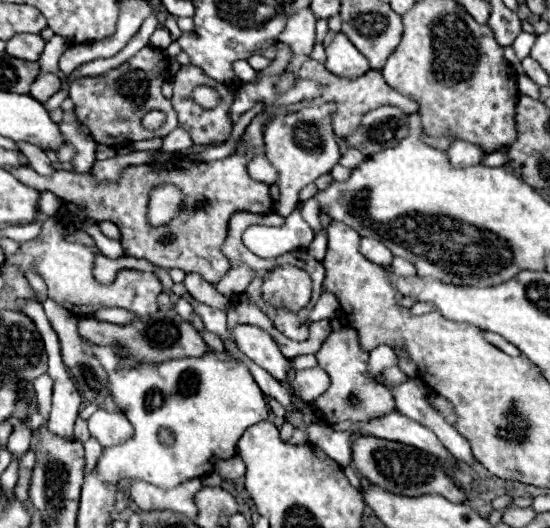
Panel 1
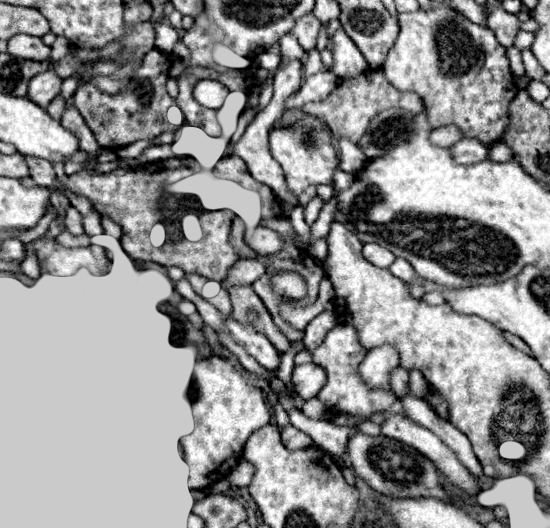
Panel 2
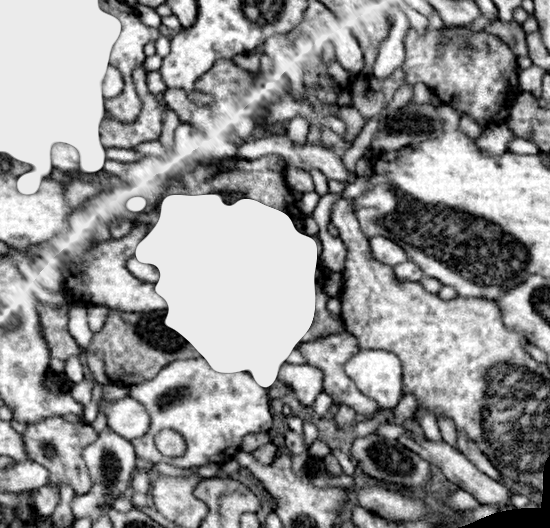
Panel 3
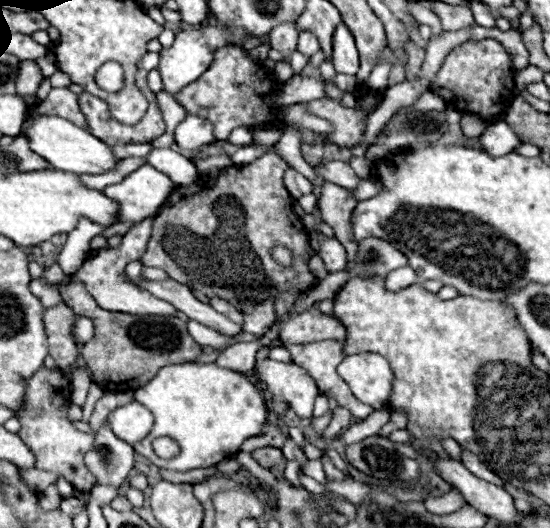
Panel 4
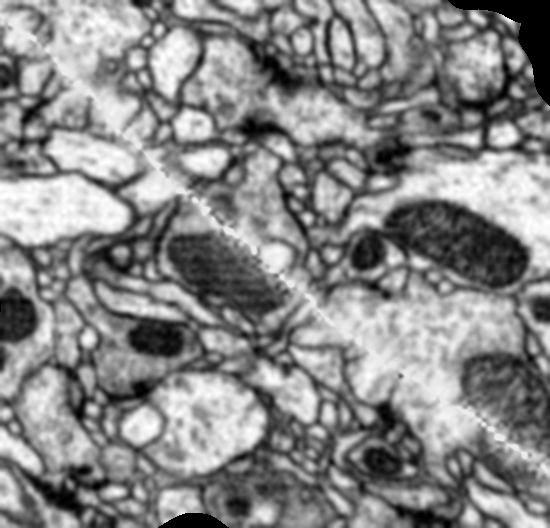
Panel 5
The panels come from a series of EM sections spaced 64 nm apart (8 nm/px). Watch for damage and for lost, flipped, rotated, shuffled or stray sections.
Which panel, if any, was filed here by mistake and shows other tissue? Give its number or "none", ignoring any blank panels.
none

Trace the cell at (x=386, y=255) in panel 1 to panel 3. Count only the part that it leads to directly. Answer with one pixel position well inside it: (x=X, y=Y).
(x=384, y=251)

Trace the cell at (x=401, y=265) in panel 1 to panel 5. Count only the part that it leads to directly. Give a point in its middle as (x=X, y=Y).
(x=393, y=283)

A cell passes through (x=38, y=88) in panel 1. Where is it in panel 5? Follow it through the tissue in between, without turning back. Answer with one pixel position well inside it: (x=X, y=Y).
(x=32, y=78)

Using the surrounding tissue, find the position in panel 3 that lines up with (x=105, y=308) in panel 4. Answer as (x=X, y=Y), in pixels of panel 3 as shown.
(x=109, y=305)

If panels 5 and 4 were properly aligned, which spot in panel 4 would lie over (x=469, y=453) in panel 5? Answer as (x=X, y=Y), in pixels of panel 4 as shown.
(x=463, y=449)

